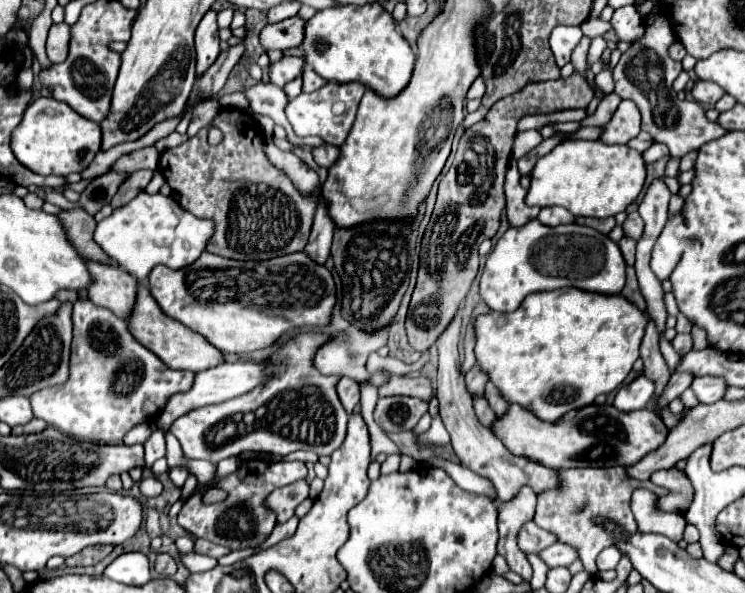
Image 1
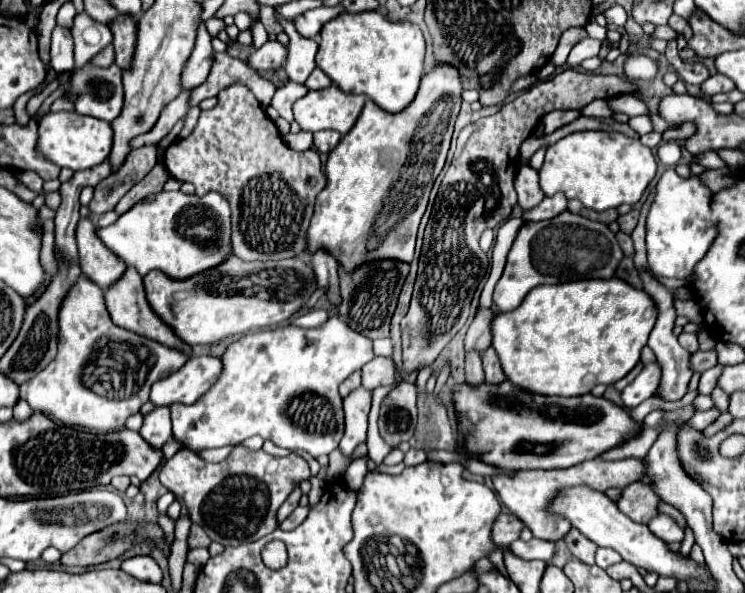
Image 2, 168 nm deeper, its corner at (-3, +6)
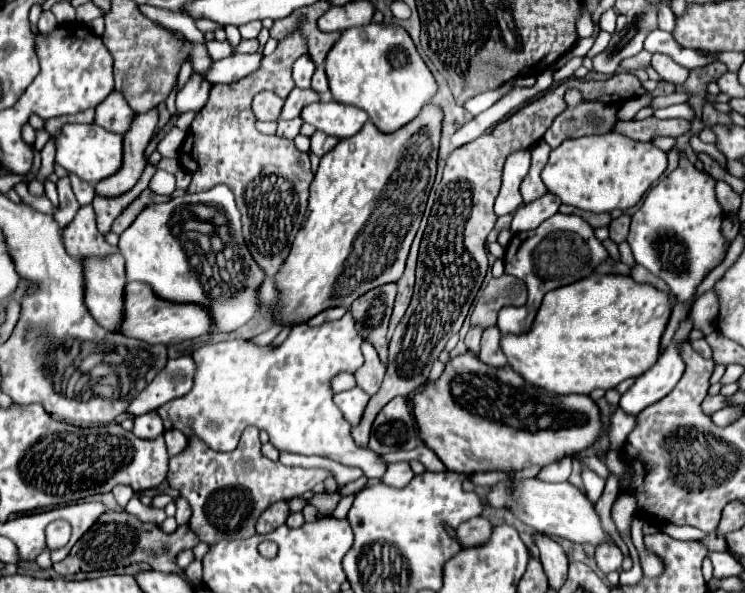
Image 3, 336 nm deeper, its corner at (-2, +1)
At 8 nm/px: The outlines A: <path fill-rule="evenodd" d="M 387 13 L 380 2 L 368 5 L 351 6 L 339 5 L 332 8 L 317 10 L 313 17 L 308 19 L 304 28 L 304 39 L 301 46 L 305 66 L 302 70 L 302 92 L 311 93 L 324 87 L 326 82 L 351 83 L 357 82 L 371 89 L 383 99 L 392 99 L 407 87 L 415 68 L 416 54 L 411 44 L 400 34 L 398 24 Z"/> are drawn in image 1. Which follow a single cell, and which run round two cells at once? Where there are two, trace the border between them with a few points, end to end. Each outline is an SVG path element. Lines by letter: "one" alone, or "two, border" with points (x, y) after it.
A: two, border (305, 65), (316, 72), (326, 81)

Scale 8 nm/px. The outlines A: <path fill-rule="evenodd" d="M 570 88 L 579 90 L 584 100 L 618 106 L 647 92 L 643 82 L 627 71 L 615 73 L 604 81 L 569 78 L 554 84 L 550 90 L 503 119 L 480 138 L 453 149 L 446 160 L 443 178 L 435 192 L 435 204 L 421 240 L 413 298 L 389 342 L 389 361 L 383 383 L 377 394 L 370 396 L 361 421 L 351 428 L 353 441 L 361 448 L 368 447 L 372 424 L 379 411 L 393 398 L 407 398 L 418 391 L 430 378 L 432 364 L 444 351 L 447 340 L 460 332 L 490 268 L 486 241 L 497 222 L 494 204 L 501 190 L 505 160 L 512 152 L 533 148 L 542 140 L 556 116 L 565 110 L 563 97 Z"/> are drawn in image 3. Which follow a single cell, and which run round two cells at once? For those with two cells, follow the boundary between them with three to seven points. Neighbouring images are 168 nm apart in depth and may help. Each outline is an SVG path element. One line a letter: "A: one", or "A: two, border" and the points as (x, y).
A: one

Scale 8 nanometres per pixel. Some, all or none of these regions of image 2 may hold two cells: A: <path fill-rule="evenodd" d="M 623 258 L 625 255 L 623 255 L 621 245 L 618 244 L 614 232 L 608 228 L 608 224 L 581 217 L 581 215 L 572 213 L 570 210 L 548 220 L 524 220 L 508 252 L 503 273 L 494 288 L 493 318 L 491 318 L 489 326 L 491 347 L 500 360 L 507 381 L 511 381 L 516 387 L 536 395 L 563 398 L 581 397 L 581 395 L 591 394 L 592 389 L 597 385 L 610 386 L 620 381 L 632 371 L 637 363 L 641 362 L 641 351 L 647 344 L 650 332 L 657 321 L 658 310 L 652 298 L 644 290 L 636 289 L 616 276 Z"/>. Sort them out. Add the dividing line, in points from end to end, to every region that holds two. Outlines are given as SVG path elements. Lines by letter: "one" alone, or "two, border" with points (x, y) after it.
A: two, border (615, 275), (605, 279), (586, 278), (538, 284), (512, 310), (505, 311), (494, 307)

